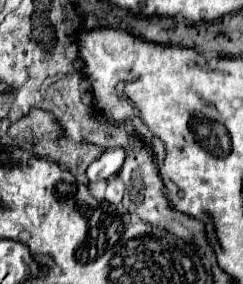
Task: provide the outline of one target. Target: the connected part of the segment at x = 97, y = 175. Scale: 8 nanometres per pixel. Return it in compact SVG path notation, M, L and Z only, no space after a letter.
M119 149L105 151L101 157L97 157L87 167L87 179L93 181L93 183L99 181L99 179L107 179L107 177L115 175L121 165L123 165L123 151L119 151Z

